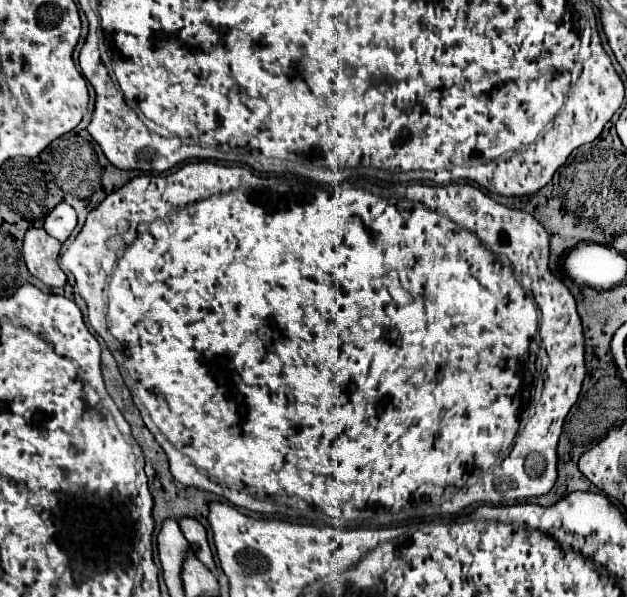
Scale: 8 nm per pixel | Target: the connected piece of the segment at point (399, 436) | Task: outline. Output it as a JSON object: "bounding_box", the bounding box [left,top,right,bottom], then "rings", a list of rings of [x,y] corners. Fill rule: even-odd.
{"bounding_box":[61,160,585,526],"rings":[[[205,160],[190,161],[185,166],[181,166],[177,172],[173,172],[173,174],[141,174],[141,176],[135,176],[125,186],[121,186],[115,192],[111,192],[87,216],[87,222],[85,222],[83,230],[77,234],[75,242],[67,248],[67,252],[61,256],[61,264],[75,276],[75,286],[77,286],[79,294],[83,296],[83,300],[89,306],[89,322],[95,328],[95,332],[99,336],[103,336],[107,344],[111,344],[113,340],[121,342],[119,348],[114,350],[112,355],[115,357],[132,398],[135,396],[141,398],[141,402],[145,404],[145,408],[151,414],[151,420],[159,426],[157,428],[151,420],[145,420],[145,426],[153,432],[155,440],[161,444],[161,448],[165,450],[165,454],[169,458],[171,474],[175,476],[175,480],[179,480],[185,486],[195,486],[195,488],[213,492],[217,496],[223,496],[225,500],[229,500],[235,506],[243,506],[247,510],[261,512],[261,514],[275,514],[275,512],[281,514],[281,504],[285,504],[285,506],[291,506],[291,508],[295,508],[299,512],[299,520],[307,520],[307,522],[321,522],[321,518],[327,516],[327,518],[333,518],[333,520],[341,520],[343,524],[345,522],[347,524],[349,522],[359,522],[361,524],[361,520],[375,518],[375,520],[371,520],[375,526],[389,526],[389,524],[397,524],[399,522],[399,516],[395,516],[397,512],[407,510],[411,506],[427,506],[427,508],[437,508],[439,506],[439,510],[443,508],[443,514],[455,514],[455,512],[459,512],[459,510],[463,510],[463,508],[467,508],[471,504],[513,504],[515,500],[523,500],[523,498],[529,498],[529,496],[543,496],[555,484],[555,478],[557,478],[557,450],[555,448],[557,448],[557,442],[559,442],[559,436],[561,436],[563,420],[565,420],[569,408],[577,402],[579,392],[581,392],[581,384],[583,384],[583,378],[585,378],[583,328],[581,328],[579,314],[575,310],[575,298],[569,294],[567,286],[549,272],[549,240],[547,240],[545,228],[529,212],[501,206],[501,204],[497,204],[495,200],[491,200],[487,194],[483,194],[479,188],[475,188],[471,184],[449,184],[449,186],[415,184],[415,186],[405,186],[405,198],[385,198],[385,196],[375,196],[369,190],[361,190],[361,188],[347,188],[345,190],[345,188],[339,188],[339,186],[317,186],[317,184],[307,182],[303,178],[279,178],[279,176],[261,178],[242,165],[225,166]],[[115,234],[121,234],[125,244],[127,244],[127,248],[125,248],[121,258],[117,258],[117,254],[107,248],[109,236],[115,236]],[[541,346],[547,352],[547,364],[541,362],[541,358],[539,358]],[[253,388],[257,388],[259,392],[251,398],[247,394],[247,390],[253,390]]]}

